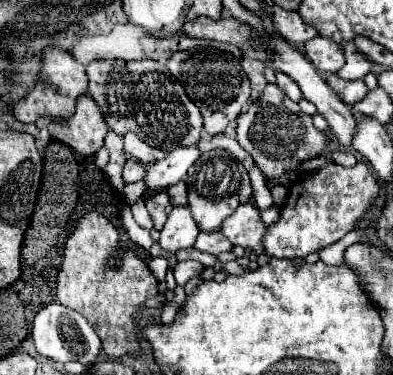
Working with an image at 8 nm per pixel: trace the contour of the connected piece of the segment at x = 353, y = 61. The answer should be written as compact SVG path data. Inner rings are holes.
M352 41L342 43L344 49L344 57L346 57L346 65L338 71L338 77L342 79L362 79L364 75L370 73L370 61L356 49L356 45Z

